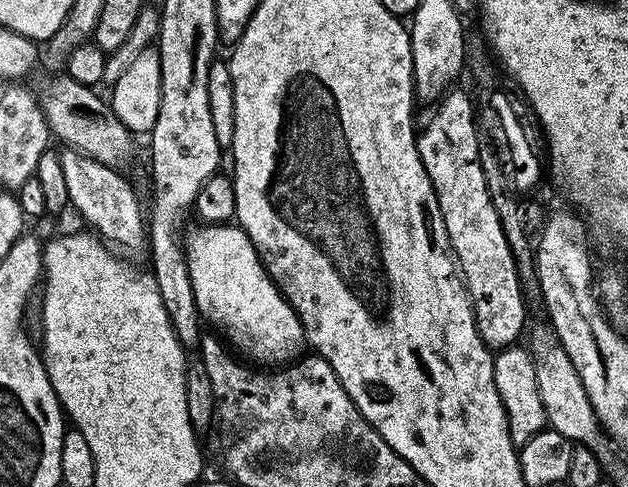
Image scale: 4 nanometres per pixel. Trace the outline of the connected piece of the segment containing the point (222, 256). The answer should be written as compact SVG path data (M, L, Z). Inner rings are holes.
M228 222L199 227L187 233L186 255L201 317L220 328L219 335L241 357L249 356L244 358L257 360L257 365L284 366L295 361L306 348L304 327L272 283L248 235Z

